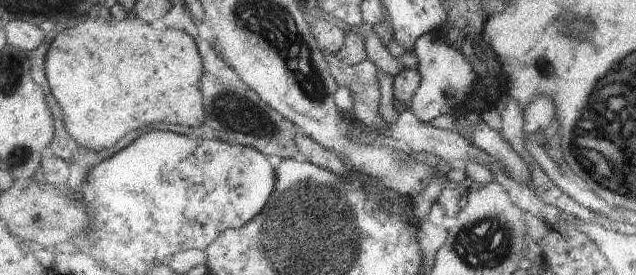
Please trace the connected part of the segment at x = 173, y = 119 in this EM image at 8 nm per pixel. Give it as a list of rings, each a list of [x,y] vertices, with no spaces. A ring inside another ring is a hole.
[[[93,16],[59,34],[47,58],[47,78],[63,104],[64,123],[85,148],[101,152],[119,144],[129,132],[157,122],[191,128],[205,126],[204,58],[188,32],[155,29],[137,16],[123,22]]]

